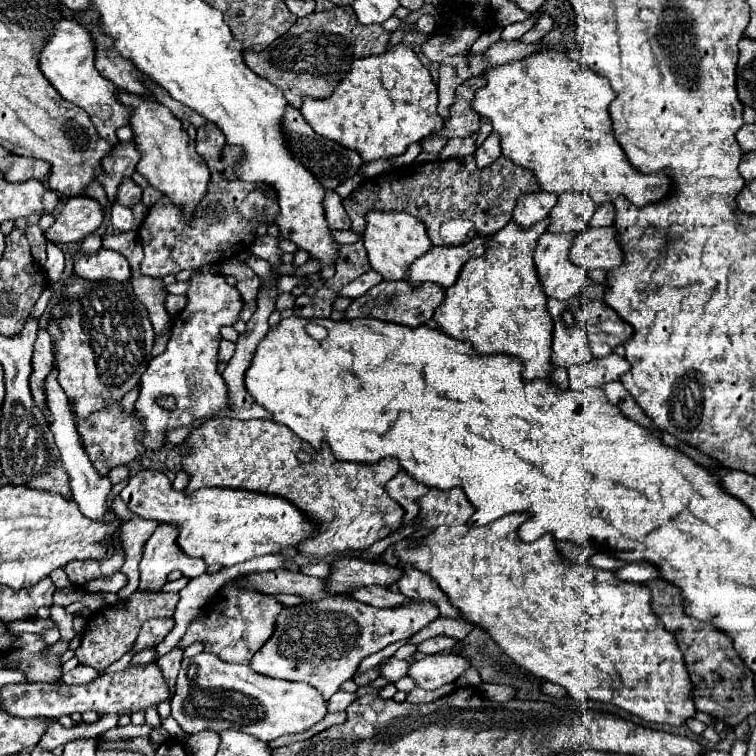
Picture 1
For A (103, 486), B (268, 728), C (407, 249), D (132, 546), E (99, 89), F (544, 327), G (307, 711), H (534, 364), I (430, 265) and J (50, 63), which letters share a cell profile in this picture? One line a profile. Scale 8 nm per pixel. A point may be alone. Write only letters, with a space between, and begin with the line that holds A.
A
B G
C
D
E J
F H
I

